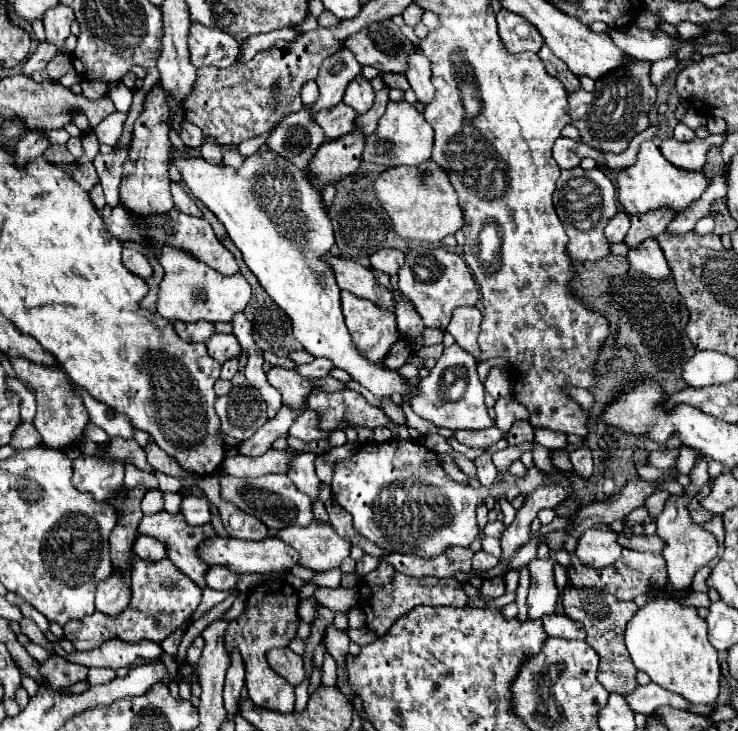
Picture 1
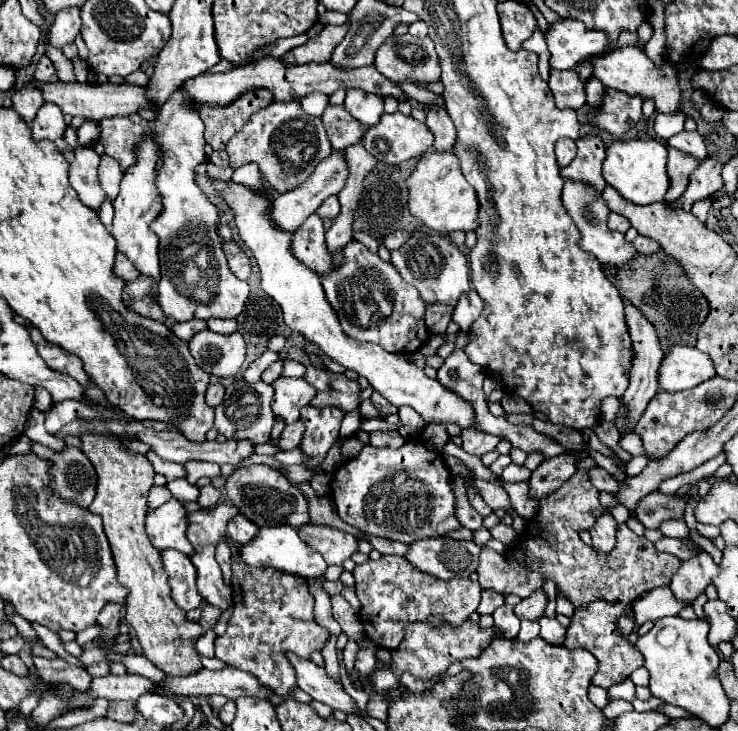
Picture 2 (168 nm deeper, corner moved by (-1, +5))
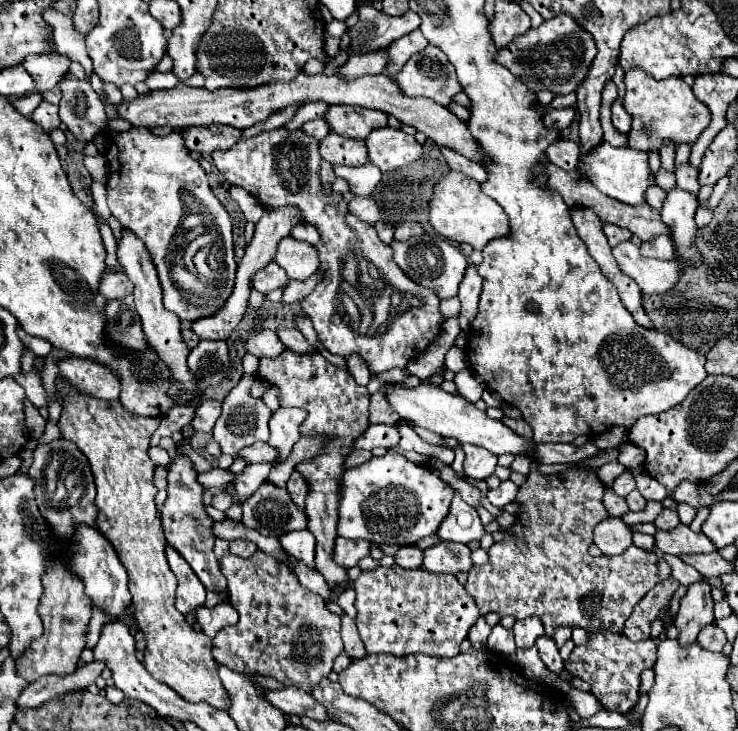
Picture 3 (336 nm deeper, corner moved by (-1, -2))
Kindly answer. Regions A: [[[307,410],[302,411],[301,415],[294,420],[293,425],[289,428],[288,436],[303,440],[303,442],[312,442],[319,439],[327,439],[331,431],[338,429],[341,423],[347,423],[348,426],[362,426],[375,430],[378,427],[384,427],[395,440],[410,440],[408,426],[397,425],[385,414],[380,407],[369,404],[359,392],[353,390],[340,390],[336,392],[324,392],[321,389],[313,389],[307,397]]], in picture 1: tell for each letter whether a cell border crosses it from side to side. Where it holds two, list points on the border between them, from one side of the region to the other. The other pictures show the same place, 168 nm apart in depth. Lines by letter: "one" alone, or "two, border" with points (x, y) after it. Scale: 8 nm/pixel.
A: two, border (307, 409), (312, 409), (319, 416), (319, 427), (329, 432)

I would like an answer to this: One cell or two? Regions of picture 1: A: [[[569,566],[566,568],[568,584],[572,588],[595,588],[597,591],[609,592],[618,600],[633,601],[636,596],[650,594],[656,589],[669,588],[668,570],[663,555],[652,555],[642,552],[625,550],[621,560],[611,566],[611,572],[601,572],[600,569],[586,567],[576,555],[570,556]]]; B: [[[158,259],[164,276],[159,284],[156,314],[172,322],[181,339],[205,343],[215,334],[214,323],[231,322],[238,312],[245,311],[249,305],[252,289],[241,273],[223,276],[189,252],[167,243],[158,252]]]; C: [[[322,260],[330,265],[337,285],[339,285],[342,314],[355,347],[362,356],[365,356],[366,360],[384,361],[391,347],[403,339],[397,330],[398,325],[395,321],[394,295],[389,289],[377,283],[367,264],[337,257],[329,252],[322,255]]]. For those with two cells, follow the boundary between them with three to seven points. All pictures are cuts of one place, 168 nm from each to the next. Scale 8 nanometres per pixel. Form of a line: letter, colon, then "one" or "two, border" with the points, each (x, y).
A: one
B: two, border (173, 323), (176, 320), (185, 322), (206, 320), (213, 323)
C: two, border (340, 289), (342, 288), (354, 295), (370, 299), (378, 306), (386, 307), (393, 312)

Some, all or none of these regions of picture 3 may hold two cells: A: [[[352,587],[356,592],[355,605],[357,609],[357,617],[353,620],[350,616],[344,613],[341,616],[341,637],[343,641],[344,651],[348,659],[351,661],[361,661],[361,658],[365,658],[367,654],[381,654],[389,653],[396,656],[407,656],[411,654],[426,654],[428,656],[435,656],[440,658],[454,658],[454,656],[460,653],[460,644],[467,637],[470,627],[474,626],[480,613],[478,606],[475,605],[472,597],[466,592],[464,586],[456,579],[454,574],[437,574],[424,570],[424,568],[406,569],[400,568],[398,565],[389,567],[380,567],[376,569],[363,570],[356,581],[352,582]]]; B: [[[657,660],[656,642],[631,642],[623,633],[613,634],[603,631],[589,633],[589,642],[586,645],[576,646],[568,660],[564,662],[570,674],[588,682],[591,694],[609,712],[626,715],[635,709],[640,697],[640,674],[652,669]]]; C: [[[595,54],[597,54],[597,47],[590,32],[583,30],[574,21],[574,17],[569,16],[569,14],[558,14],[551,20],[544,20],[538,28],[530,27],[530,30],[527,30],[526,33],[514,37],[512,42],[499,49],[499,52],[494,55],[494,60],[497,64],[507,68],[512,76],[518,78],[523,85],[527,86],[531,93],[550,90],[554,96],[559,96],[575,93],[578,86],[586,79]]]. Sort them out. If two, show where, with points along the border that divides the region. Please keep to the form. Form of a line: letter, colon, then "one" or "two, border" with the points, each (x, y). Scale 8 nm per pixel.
A: two, border (355, 620), (357, 631), (367, 653)
B: one
C: one

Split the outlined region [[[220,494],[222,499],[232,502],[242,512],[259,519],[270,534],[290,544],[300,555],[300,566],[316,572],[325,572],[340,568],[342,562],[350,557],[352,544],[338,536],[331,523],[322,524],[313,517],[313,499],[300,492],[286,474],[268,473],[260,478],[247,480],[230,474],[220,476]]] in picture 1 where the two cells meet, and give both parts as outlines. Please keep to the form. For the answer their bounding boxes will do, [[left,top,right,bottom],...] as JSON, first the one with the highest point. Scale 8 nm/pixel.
[[220,473,314,534],[275,519,352,572]]

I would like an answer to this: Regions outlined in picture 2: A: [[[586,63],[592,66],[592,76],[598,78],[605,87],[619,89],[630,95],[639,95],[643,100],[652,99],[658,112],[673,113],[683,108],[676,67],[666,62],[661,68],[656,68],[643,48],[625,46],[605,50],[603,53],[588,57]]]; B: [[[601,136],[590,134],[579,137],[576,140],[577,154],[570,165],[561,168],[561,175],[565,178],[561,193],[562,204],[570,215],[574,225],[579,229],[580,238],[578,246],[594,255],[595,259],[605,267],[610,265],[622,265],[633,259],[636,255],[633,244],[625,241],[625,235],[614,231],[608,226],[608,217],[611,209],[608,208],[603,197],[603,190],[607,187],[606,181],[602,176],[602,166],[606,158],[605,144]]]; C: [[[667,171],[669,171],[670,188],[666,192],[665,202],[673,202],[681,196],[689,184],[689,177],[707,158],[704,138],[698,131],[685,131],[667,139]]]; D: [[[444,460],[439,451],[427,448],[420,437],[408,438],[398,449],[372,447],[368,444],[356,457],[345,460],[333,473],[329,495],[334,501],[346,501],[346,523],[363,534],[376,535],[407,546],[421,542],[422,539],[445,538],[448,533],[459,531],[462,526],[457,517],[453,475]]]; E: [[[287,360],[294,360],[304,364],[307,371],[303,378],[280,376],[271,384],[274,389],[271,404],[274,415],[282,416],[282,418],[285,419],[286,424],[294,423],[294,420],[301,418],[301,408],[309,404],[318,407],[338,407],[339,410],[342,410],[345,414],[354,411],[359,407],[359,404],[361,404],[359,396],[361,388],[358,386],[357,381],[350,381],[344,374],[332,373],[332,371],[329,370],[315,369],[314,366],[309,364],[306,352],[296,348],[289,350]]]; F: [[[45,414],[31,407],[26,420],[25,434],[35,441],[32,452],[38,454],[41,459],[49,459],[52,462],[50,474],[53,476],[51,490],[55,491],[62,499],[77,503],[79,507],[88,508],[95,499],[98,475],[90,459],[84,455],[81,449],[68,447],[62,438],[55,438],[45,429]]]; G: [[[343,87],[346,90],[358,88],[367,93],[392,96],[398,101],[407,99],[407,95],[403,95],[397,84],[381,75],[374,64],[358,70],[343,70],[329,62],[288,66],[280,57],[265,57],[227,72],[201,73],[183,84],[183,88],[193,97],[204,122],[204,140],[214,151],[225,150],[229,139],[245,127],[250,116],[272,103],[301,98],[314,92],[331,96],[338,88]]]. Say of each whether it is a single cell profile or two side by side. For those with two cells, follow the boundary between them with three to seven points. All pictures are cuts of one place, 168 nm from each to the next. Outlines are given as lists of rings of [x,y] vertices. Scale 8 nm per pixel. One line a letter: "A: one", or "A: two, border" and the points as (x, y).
A: one
B: two, border (565, 178), (576, 178), (580, 181), (590, 182), (602, 191)
C: two, border (668, 145), (671, 144), (680, 150), (693, 154), (700, 162)
D: one
E: two, border (302, 379), (306, 380), (315, 391), (311, 398), (311, 403)
F: two, border (35, 443), (42, 443), (56, 452), (60, 452), (67, 446)
G: two, border (275, 101), (268, 89), (257, 87), (245, 90), (222, 105), (203, 103), (198, 109)

